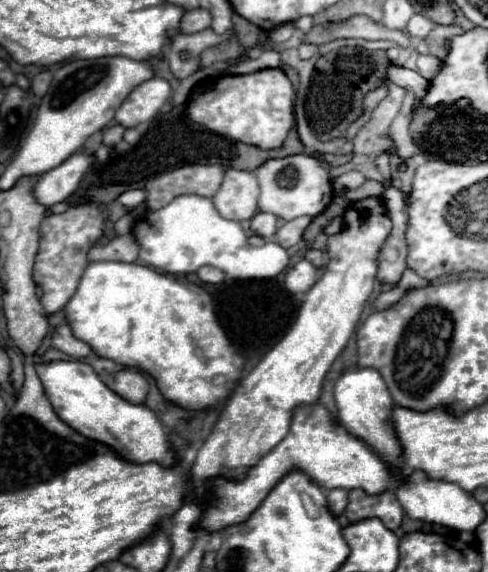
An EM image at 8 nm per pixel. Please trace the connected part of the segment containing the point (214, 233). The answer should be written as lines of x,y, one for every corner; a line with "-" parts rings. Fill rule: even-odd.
182,195
158,211
146,211
136,221
132,233
140,249
140,261
164,273
196,273
200,267
212,265
224,271
230,279
272,279
278,273
282,273
290,261
286,249
278,247
278,243
264,243
260,247
250,245
242,225
222,219
218,211
214,211
214,205
210,203
210,199
200,195

